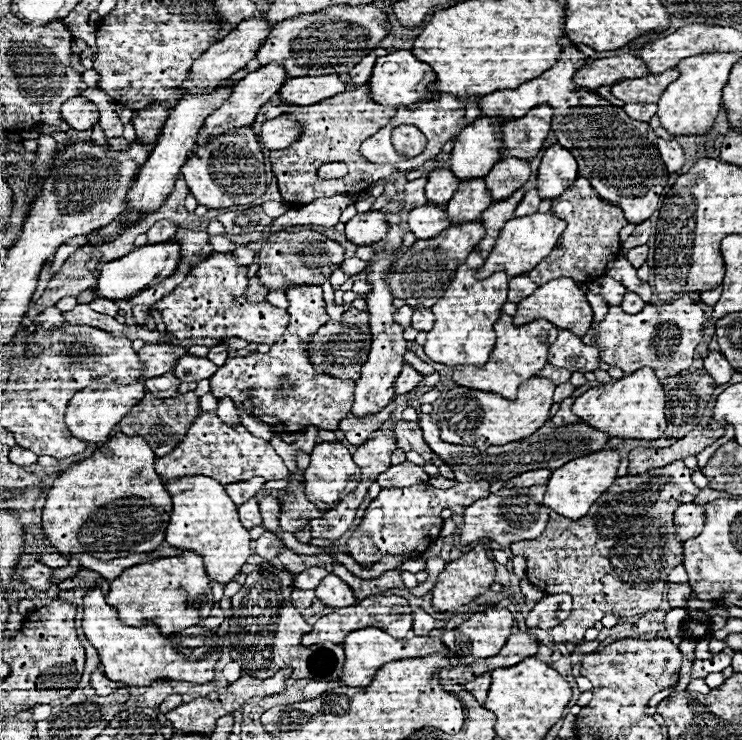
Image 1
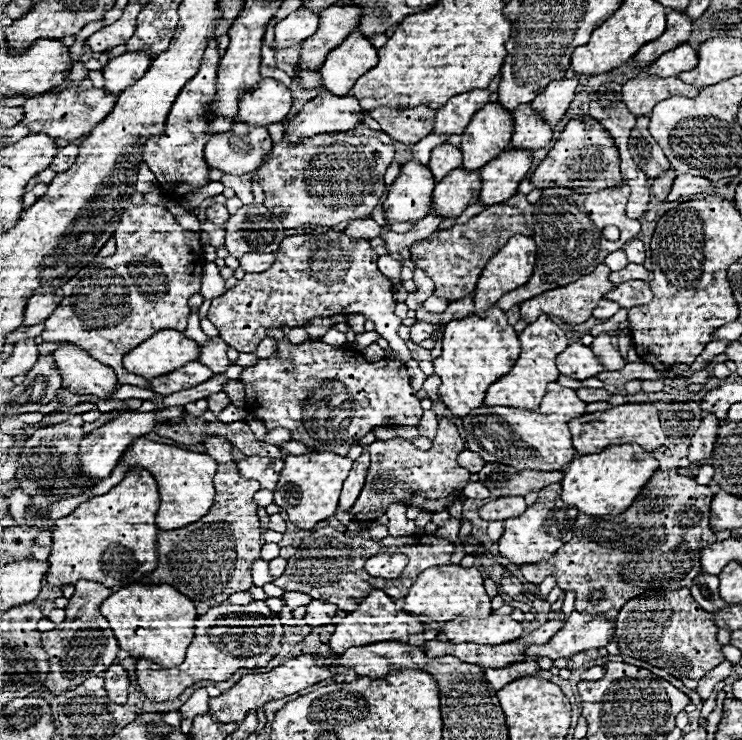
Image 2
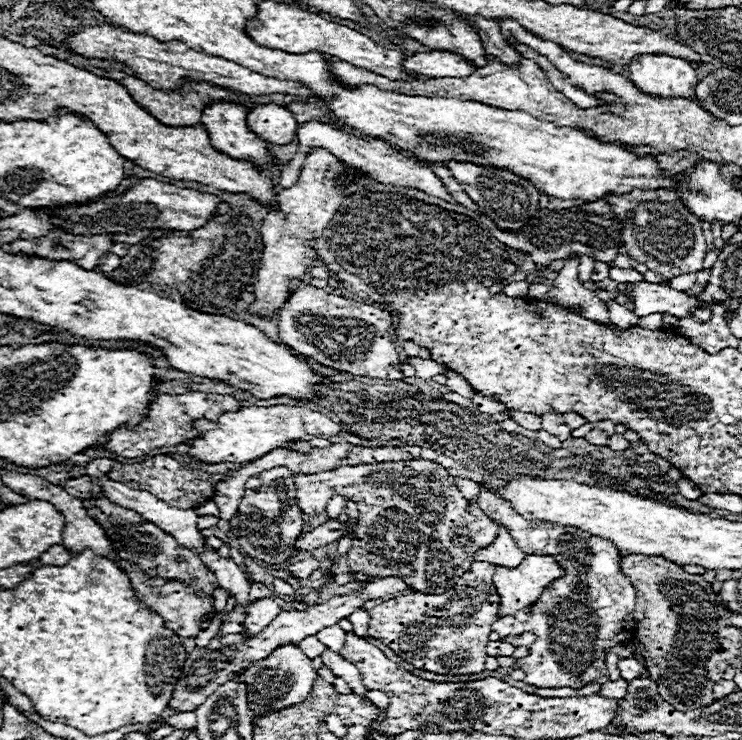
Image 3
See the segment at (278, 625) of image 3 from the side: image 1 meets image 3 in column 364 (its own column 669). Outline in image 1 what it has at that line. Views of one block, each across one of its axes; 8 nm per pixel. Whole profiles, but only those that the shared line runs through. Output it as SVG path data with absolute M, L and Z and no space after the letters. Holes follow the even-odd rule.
M670 582L670 586L668 586L668 602L672 604L672 608L680 608L690 598L690 592L692 590L690 590L688 584L674 584L674 582Z

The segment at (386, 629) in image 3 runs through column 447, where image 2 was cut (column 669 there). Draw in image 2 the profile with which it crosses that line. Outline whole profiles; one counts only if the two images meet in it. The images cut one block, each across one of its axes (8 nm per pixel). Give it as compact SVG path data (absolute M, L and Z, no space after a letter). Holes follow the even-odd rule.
M688 588L664 592L662 596L638 596L626 602L626 606L618 612L614 638L622 656L638 658L664 668L668 674L676 676L694 690L706 672L726 660L722 656L722 646L716 640L718 626L712 618L714 614L702 610L690 596Z

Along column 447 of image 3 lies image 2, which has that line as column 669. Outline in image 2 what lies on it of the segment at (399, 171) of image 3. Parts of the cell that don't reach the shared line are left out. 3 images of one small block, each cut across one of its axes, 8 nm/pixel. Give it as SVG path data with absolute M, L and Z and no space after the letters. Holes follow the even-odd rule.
M680 174L674 178L674 184L670 188L668 200L680 200L684 196L692 196L692 194L700 194L710 186L708 178L702 176L692 176L692 174Z

